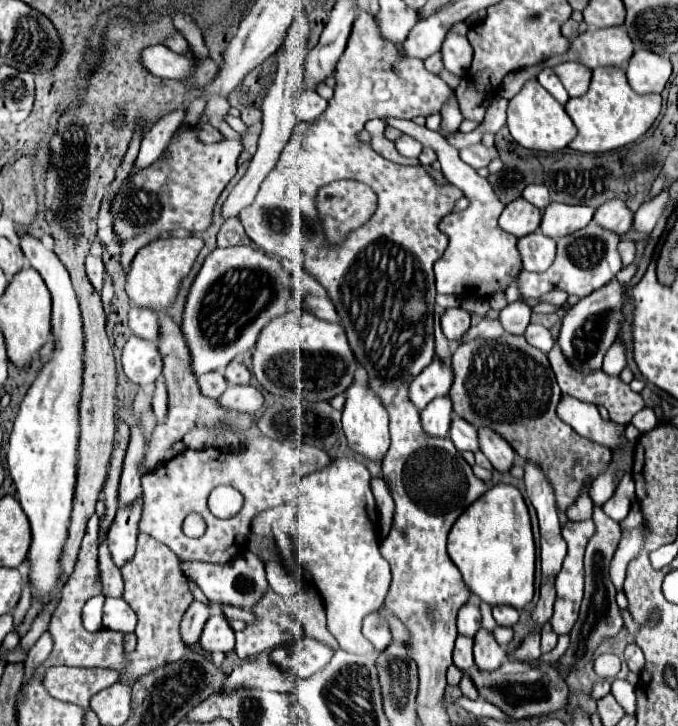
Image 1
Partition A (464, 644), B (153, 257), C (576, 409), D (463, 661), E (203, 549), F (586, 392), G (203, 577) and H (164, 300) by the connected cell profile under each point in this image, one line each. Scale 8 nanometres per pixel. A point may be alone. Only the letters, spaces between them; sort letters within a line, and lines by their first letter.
A D
B H
C
E
F
G

